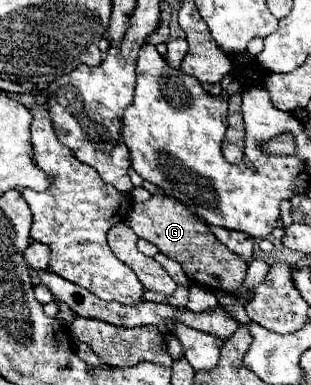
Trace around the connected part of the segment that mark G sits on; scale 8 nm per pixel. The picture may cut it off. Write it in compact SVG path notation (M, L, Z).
M153 195L145 203L133 203L127 215L127 225L137 233L137 237L147 239L149 243L157 245L161 253L179 261L187 277L201 287L207 289L223 289L223 291L237 291L245 279L247 265L239 255L229 251L205 223L201 223L183 203L173 197Z

